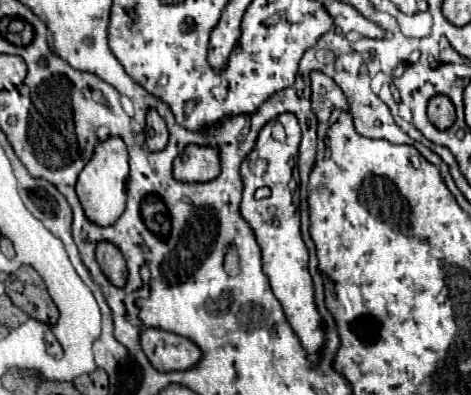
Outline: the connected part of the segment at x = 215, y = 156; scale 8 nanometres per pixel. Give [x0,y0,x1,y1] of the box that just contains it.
[174,145,220,183]

